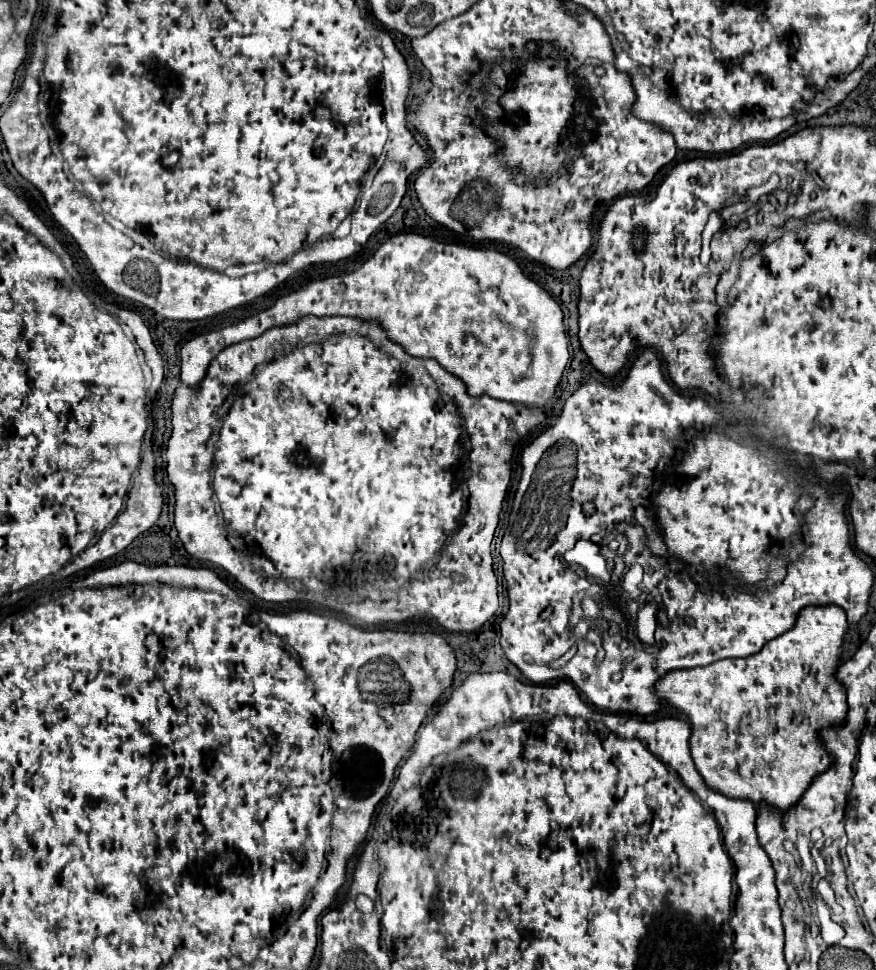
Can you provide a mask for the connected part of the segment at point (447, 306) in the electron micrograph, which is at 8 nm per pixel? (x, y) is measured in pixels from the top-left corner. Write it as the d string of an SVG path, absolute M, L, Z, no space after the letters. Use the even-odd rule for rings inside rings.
M396 234L388 242L384 242L370 260L365 261L353 272L308 282L282 296L272 308L256 316L250 316L228 328L206 332L188 340L180 350L182 382L188 386L198 386L206 374L208 364L220 350L242 340L258 338L264 330L272 326L292 324L304 314L356 316L362 320L378 320L382 328L388 332L388 336L394 342L398 342L408 354L418 356L418 358L436 358L444 368L448 368L448 372L462 378L472 396L488 394L498 400L522 402L528 406L532 404L544 406L554 396L556 386L562 378L562 372L570 360L568 336L564 332L560 306L552 300L548 292L544 292L538 284L534 284L534 280L530 280L520 272L520 266L515 259L492 247L473 248L455 243L442 244L420 234ZM480 320L492 320L488 328L496 328L496 331L500 331L500 328L508 328L516 332L516 336L524 332L528 338L528 344L526 344L528 356L522 356L522 358L512 356L512 352L498 348L498 344L488 344L488 336L474 336L475 331L482 331Z

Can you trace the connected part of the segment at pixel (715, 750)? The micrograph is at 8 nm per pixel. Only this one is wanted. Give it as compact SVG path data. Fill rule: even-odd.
M833 604L820 606L820 608L804 608L800 612L794 628L788 630L788 632L784 632L780 638L770 640L758 654L748 656L748 658L718 660L718 662L712 662L712 664L702 666L702 668L674 670L674 672L666 674L662 680L656 682L656 694L660 698L664 698L668 704L672 704L678 710L682 710L690 718L690 722L692 722L692 736L690 736L692 758L694 758L694 764L696 764L698 772L704 776L704 780L706 780L706 784L710 788L714 788L714 790L722 792L724 796L730 796L730 798L752 800L754 804L758 804L760 800L766 800L770 806L776 806L776 808L780 808L784 812L784 810L788 810L790 806L794 806L802 798L802 794L806 792L806 788L810 786L810 782L812 782L814 776L818 776L820 772L824 772L826 768L830 768L832 758L828 758L828 752L822 748L822 740L818 736L818 730L824 728L824 726L832 726L832 724L842 724L844 718L846 718L846 712L848 712L846 698L844 698L846 690L844 690L844 686L838 680L834 680L834 672L836 672L836 666L839 665L842 644L847 631L848 622L842 608Z

